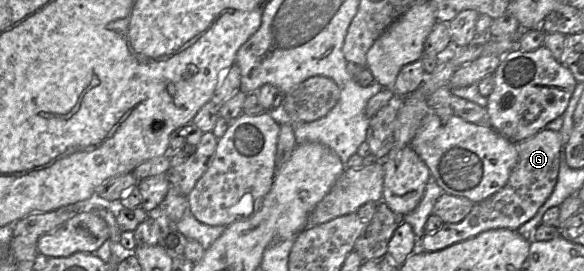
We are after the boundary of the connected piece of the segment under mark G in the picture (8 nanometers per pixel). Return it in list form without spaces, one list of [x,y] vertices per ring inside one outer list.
[[[542,129],[515,145],[518,151],[518,162],[504,187],[487,199],[473,204],[471,211],[461,222],[443,223],[437,231],[426,233],[420,239],[423,251],[439,251],[488,230],[517,231],[536,215],[539,208],[550,197],[557,183],[563,150],[562,138],[559,131]]]

